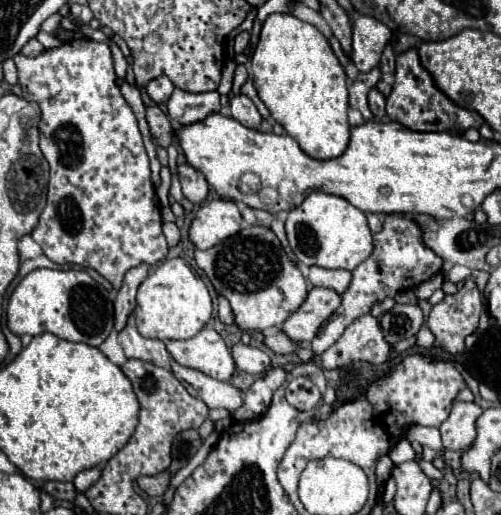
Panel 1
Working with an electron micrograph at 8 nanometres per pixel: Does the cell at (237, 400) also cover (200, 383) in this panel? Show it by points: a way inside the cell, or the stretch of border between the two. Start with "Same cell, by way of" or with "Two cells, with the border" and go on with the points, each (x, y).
Same cell, by way of (200, 382)

